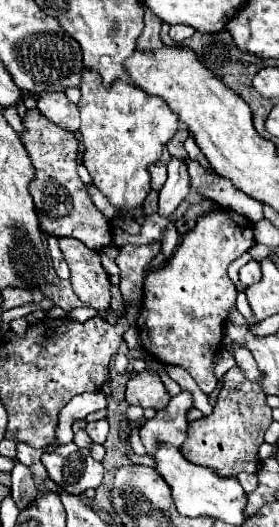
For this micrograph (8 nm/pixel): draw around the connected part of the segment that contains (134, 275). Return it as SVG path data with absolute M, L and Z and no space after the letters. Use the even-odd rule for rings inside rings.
M159 243L153 245L123 245L117 255L121 269L121 295L129 307L139 307L143 301L143 273L159 255Z

